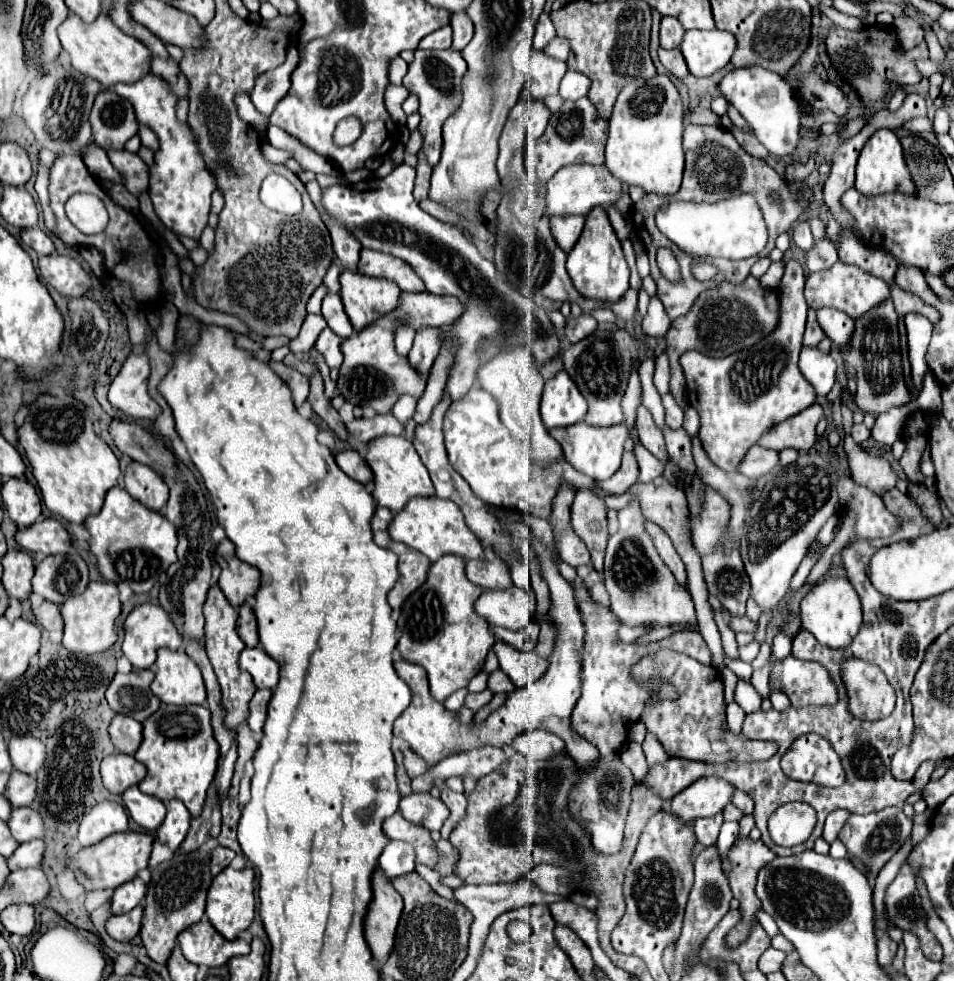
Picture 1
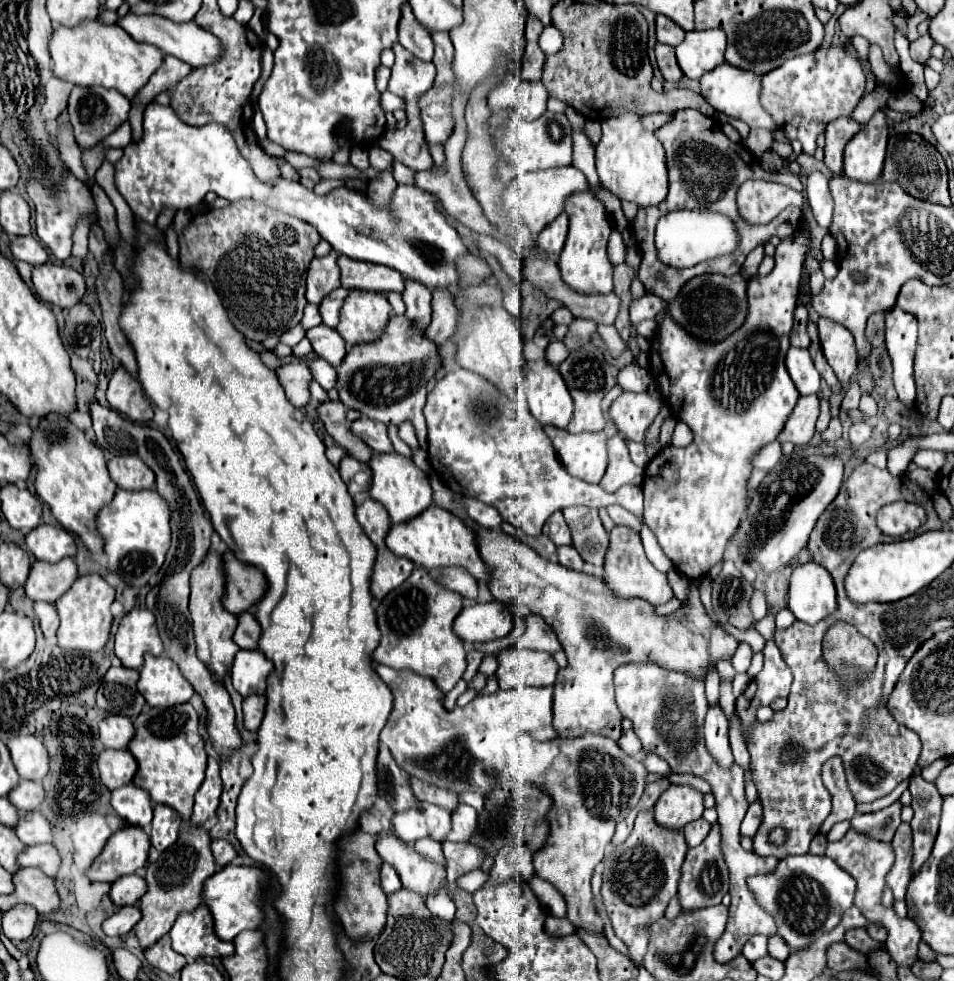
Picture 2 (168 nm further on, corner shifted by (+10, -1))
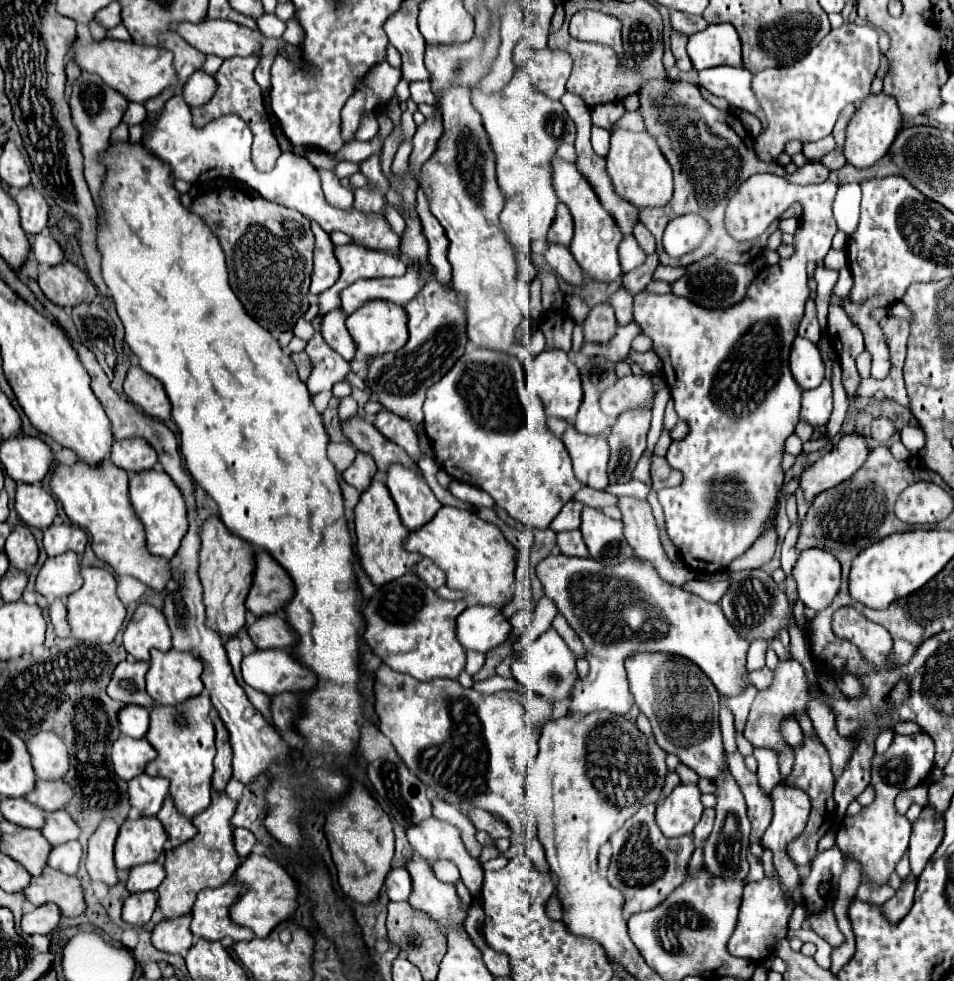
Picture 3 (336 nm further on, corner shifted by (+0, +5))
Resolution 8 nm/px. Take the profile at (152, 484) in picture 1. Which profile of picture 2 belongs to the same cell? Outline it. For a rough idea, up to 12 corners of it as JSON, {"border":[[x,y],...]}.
{"border":[[117,455],[107,463],[125,491],[155,489],[155,475],[139,457]]}

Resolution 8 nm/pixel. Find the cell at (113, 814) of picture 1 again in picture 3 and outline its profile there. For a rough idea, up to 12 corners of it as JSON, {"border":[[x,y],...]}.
{"border":[[103,819],[89,839],[91,881],[117,885],[113,845],[119,825]]}

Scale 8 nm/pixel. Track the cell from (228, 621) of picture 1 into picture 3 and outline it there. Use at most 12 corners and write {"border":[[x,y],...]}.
{"border":[[217,515],[203,521],[207,625],[245,625],[255,549]]}

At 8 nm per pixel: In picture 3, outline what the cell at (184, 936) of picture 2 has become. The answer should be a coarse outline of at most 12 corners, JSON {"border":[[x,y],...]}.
{"border":[[245,885],[207,887],[193,905],[195,939],[253,939],[229,917]]}

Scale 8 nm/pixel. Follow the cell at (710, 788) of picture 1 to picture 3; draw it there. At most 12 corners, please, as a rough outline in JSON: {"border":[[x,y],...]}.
{"border":[[681,783],[655,819],[665,837],[693,835],[703,813],[697,785]]}

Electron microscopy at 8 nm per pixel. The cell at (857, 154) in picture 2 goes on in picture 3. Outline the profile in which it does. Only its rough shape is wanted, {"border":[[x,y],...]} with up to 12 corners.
{"border":[[885,93],[867,95],[845,129],[843,155],[871,167],[889,151],[901,115]]}

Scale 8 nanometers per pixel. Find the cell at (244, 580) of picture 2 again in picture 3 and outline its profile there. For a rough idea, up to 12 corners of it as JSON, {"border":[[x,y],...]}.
{"border":[[265,551],[257,553],[245,601],[271,615],[293,599],[289,573]]}

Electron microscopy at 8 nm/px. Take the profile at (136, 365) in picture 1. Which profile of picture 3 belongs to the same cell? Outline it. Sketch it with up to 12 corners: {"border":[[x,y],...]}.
{"border":[[131,367],[125,395],[149,417],[171,419],[163,383]]}

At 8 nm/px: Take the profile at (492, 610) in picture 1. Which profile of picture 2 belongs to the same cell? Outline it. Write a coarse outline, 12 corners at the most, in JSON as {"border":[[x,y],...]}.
{"border":[[501,601],[465,607],[453,631],[469,645],[507,637],[513,613]]}

